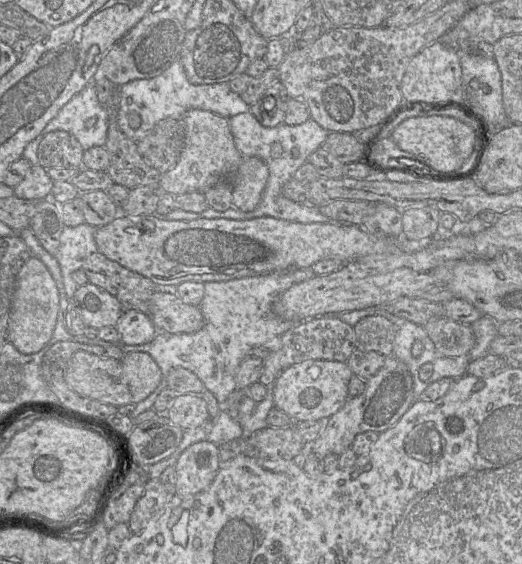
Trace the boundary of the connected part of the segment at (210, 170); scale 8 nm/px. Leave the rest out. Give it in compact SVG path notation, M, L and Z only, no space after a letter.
M192 109L183 116L185 124L185 145L177 164L161 175L160 186L174 196L188 192L203 192L219 181L230 179L233 206L249 212L262 199L269 177L266 162L258 157L245 157L235 146L229 119L213 112Z

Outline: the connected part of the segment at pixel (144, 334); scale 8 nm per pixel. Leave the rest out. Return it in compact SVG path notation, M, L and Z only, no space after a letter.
M124 310L115 328L121 342L127 345L142 345L151 342L158 330L150 316L137 310Z

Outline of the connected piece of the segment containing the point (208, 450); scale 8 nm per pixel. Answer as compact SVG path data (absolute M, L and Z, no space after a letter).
M204 440L183 450L176 464L176 495L191 499L206 491L215 480L221 466L216 444Z

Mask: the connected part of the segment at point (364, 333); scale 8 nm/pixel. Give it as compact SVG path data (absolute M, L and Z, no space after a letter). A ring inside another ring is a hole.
M370 316L361 319L353 327L356 349L374 351L384 357L393 355L395 327L383 316Z

